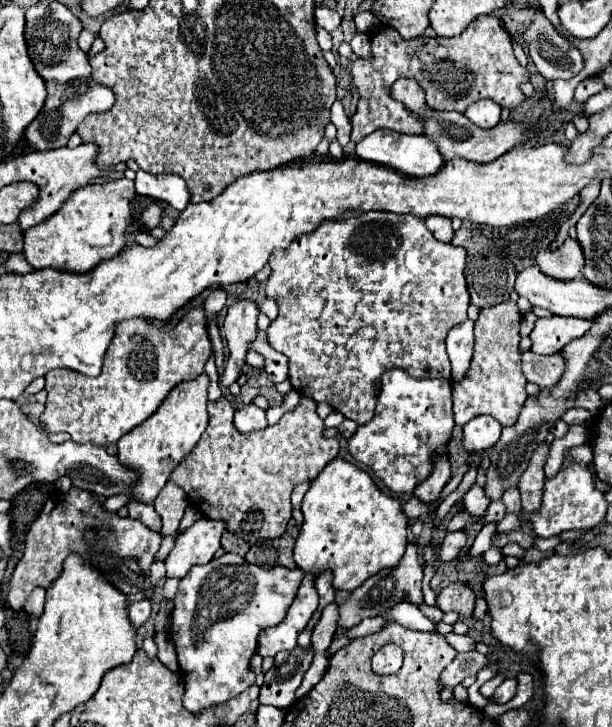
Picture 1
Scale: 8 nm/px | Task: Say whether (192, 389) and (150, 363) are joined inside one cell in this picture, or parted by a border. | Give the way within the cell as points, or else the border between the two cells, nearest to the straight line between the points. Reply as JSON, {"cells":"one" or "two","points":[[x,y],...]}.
{"cells":"two","points":[[143,423],[157,411],[157,408],[161,406],[163,400],[165,400],[177,384],[180,384],[182,381],[194,380],[197,376],[206,373]]}

